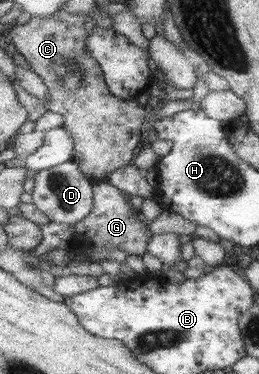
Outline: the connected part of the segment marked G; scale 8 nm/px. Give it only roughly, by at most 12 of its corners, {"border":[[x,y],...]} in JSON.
{"border":[[96,181],[93,212],[75,224],[75,255],[149,252],[153,233],[129,197]]}

